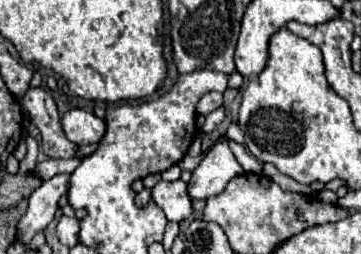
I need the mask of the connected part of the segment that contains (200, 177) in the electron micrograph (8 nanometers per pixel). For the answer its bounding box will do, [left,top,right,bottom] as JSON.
[188,142,244,200]

